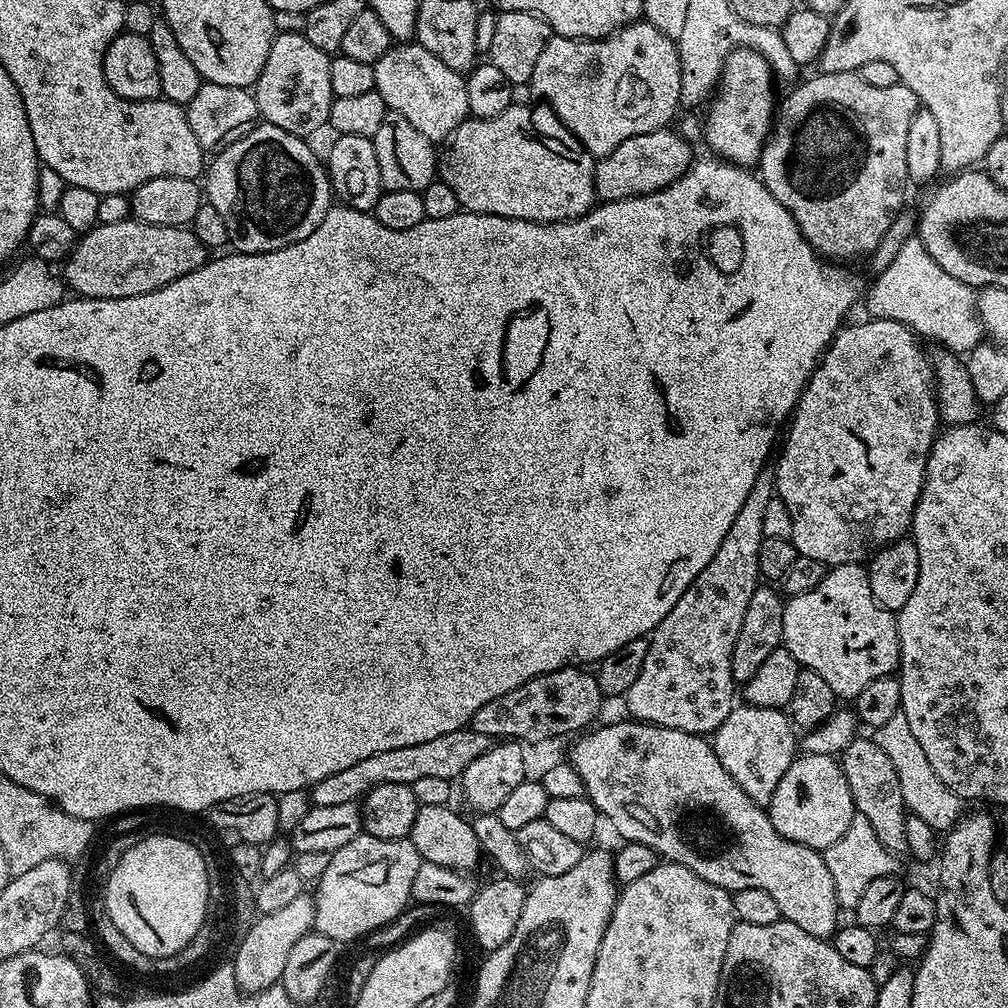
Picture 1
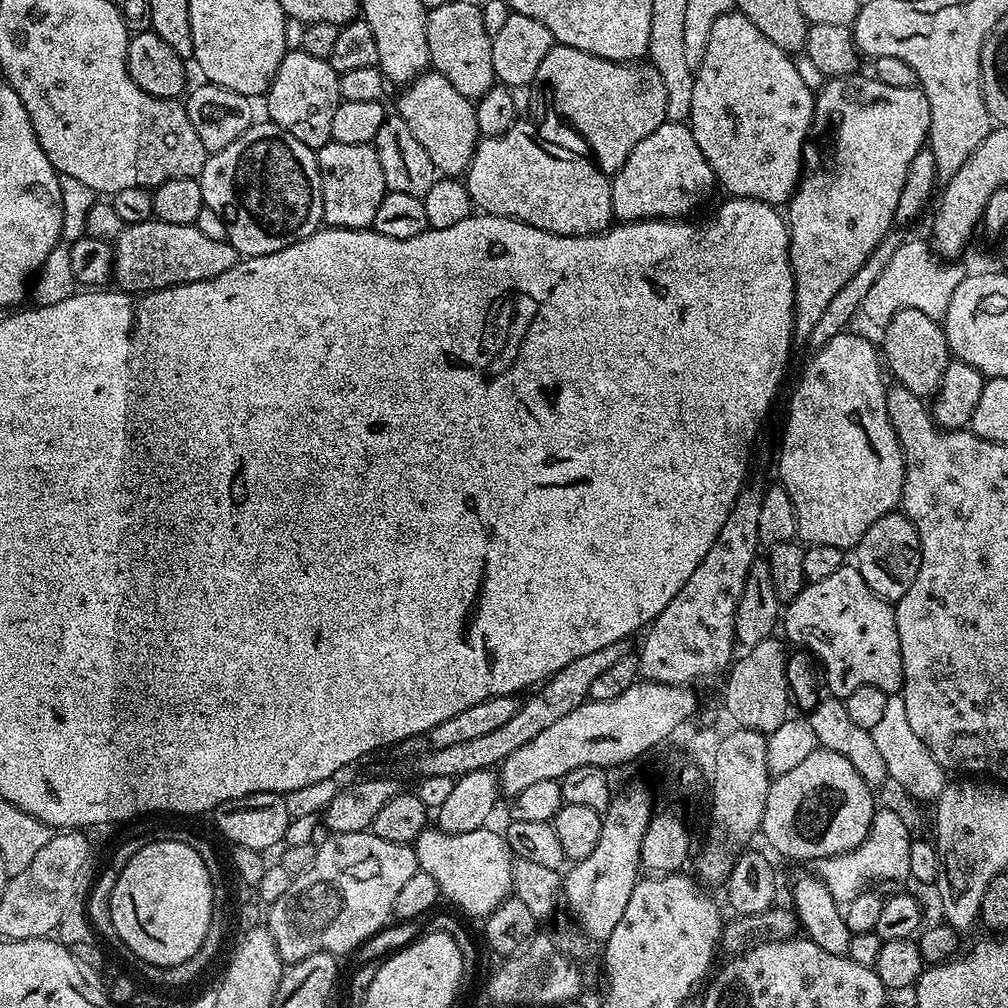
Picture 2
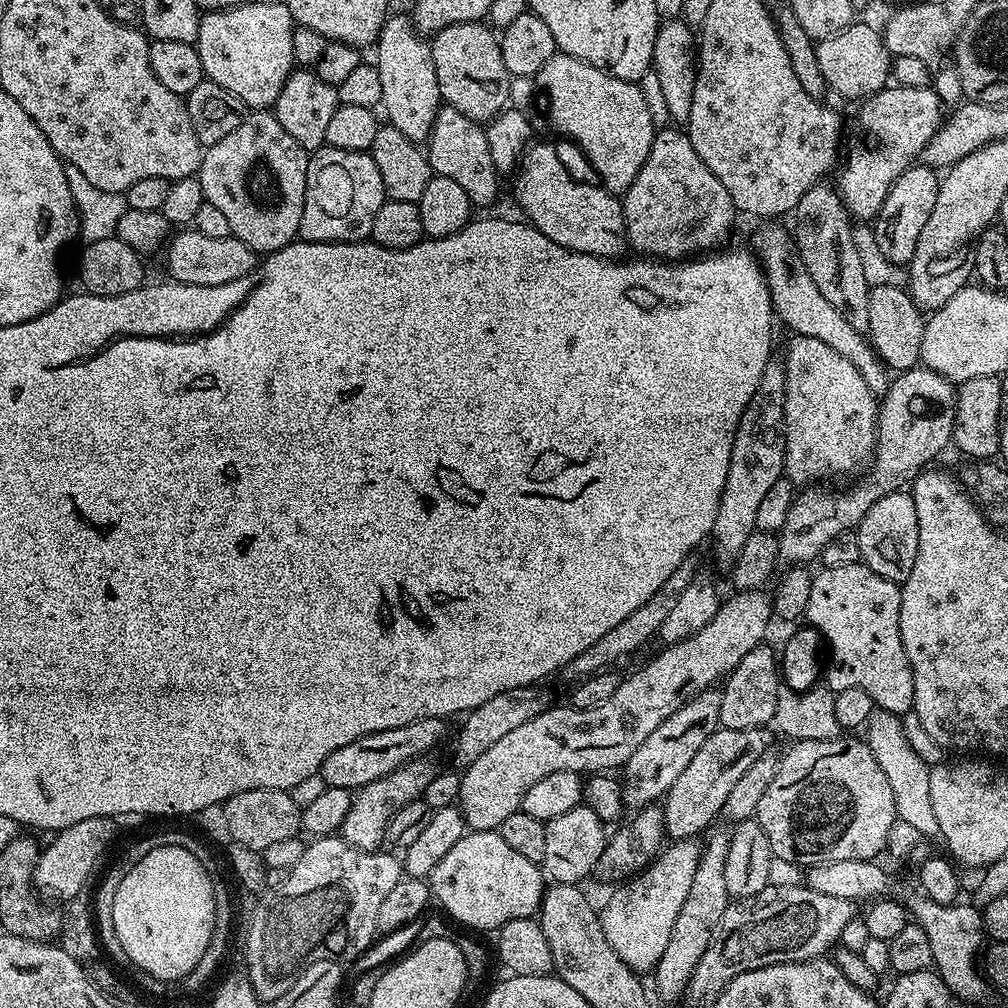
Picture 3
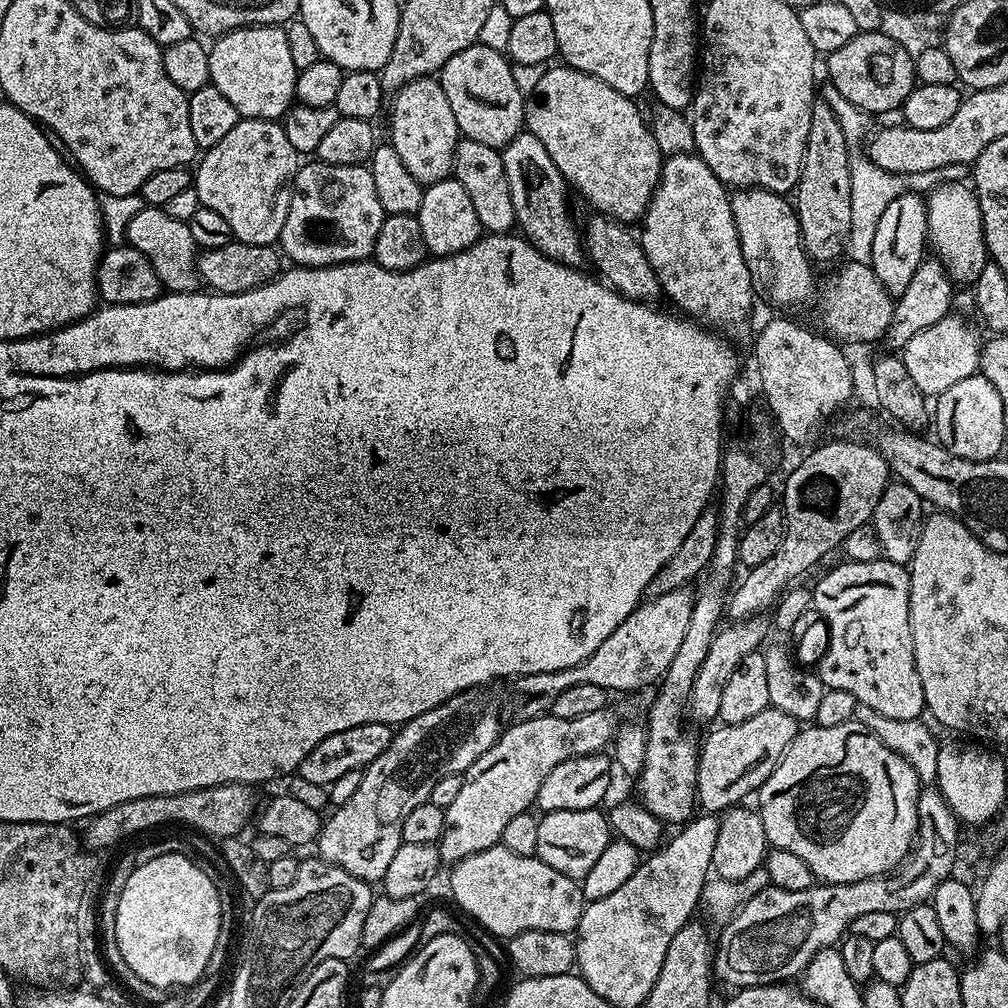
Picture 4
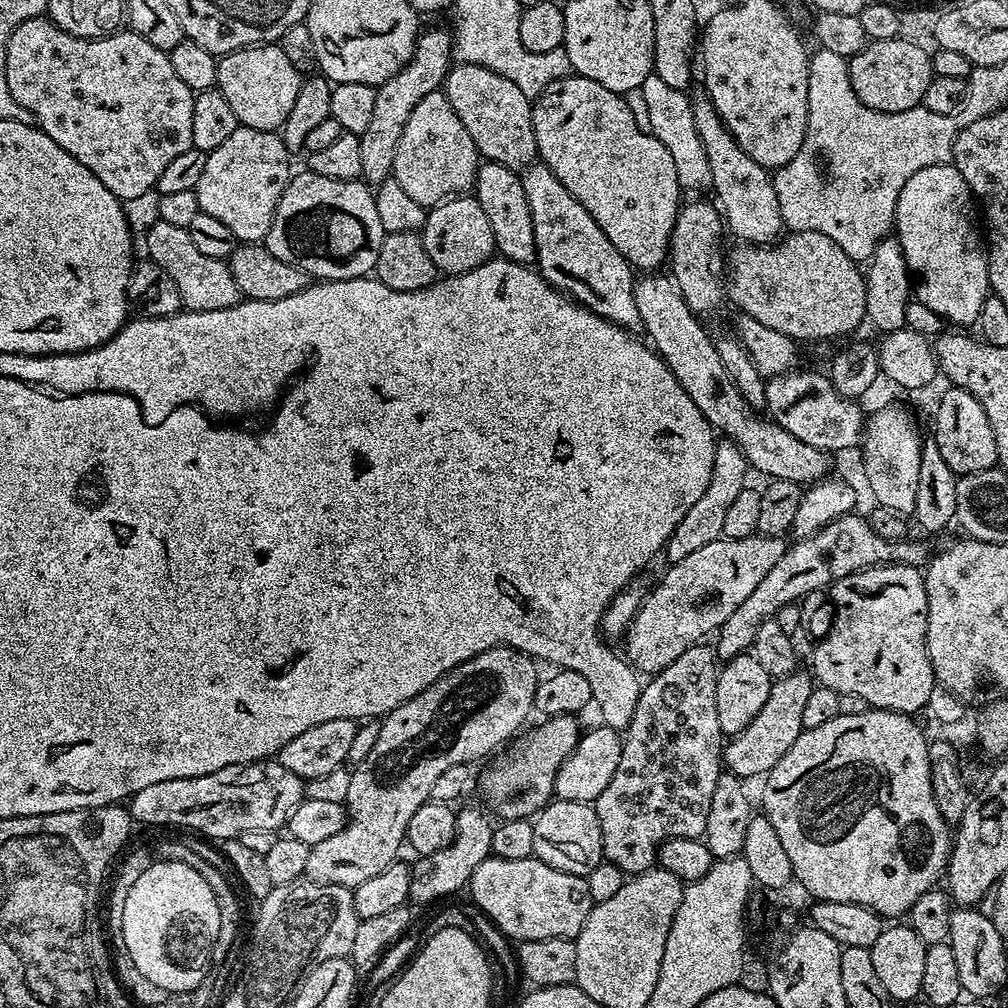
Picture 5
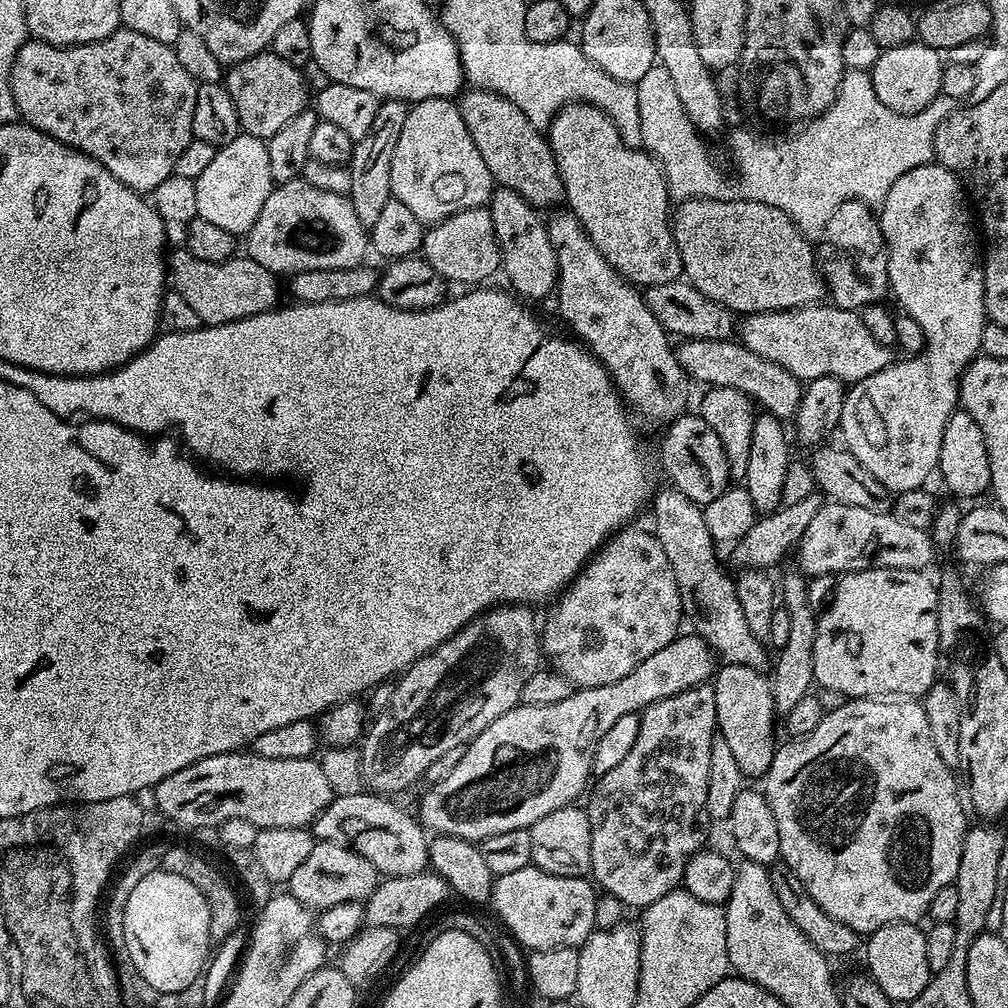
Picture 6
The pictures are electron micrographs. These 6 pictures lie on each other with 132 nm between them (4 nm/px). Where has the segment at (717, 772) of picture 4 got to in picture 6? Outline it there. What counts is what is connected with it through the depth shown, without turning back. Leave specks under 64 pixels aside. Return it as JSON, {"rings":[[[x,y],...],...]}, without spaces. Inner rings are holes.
{"rings":[[[793,570],[793,572],[786,573],[784,581],[779,581],[778,592],[782,597],[783,608],[790,614],[790,635],[786,646],[782,646],[775,653],[774,663],[770,668],[770,679],[776,711],[786,714],[814,688],[814,634],[818,614],[810,606],[808,580],[803,572]]]}

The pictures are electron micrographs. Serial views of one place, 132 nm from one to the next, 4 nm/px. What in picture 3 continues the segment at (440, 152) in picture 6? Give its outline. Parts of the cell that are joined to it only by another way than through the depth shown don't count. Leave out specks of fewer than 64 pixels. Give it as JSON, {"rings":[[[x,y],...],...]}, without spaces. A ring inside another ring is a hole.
{"rings":[[[389,15],[374,45],[374,63],[382,81],[380,104],[388,115],[387,123],[402,130],[406,138],[424,142],[432,133],[436,116],[442,107],[438,74],[434,70],[434,58],[429,41],[421,35],[415,23],[407,15],[404,16]]]}

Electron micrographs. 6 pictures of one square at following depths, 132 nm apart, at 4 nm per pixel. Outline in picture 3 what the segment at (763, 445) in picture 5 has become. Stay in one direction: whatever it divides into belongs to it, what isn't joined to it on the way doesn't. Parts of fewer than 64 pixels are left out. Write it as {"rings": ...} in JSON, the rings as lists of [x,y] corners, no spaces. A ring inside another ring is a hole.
{"rings":[[[567,138],[557,141],[557,144],[533,143],[525,151],[515,173],[517,206],[528,215],[527,223],[546,234],[550,242],[558,242],[558,246],[601,256],[603,260],[623,257],[630,245],[621,197],[597,182],[595,172],[584,170],[579,176],[568,164],[583,165],[584,151]]]}

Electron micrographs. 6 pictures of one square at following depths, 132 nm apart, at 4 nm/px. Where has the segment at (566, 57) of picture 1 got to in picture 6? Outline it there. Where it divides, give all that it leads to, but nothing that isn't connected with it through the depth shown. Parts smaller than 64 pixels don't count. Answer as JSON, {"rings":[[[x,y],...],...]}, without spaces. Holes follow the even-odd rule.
{"rings":[[[568,104],[561,108],[546,129],[546,135],[554,162],[558,162],[567,207],[586,230],[590,242],[598,246],[602,258],[606,258],[606,262],[610,262],[610,266],[614,266],[614,270],[618,270],[627,280],[644,288],[681,279],[684,267],[672,233],[668,183],[657,160],[640,148],[626,146],[614,122],[593,104]]]}

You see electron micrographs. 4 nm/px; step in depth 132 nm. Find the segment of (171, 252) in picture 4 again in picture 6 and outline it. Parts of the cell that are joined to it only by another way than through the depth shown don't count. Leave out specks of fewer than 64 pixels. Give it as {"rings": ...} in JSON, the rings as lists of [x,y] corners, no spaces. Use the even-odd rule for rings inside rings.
{"rings":[[[180,246],[176,253],[166,260],[166,272],[170,277],[171,287],[198,314],[201,325],[225,324],[254,314],[269,312],[277,307],[280,300],[280,284],[277,273],[258,266],[258,262],[247,258],[233,258],[226,262],[202,262],[194,258],[187,247]]]}

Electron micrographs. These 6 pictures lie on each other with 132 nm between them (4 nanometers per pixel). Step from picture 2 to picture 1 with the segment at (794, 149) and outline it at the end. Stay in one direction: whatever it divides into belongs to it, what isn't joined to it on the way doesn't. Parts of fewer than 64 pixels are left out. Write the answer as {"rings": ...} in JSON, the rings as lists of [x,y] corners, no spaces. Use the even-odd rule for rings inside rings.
{"rings":[[[734,49],[725,58],[714,95],[707,105],[708,117],[703,117],[702,120],[703,143],[708,143],[716,151],[713,153],[717,157],[747,168],[759,161],[778,108],[778,96],[776,100],[772,93],[772,82],[774,83],[774,75],[770,65],[755,50]]]}

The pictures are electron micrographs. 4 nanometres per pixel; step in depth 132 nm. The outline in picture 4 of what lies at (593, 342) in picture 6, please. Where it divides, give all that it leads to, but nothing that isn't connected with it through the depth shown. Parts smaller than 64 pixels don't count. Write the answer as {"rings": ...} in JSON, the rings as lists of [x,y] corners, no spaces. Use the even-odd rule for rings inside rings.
{"rings":[[[527,130],[519,132],[502,149],[502,166],[506,166],[506,180],[510,182],[510,198],[514,201],[516,228],[524,239],[534,245],[542,254],[563,264],[580,266],[585,263],[586,253],[582,247],[582,232],[572,221],[568,209],[570,185],[563,174],[554,166],[554,158],[546,154],[546,146]]]}

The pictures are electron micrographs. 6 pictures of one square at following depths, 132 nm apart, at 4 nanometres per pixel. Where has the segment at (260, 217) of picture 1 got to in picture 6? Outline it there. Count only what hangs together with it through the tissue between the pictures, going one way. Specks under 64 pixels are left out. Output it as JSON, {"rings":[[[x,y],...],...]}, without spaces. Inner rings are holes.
{"rings":[[[236,136],[234,142],[226,142],[226,146],[216,149],[214,159],[207,164],[203,174],[198,174],[195,182],[198,216],[222,230],[246,234],[254,222],[258,222],[258,214],[274,187],[267,143],[257,136]]]}

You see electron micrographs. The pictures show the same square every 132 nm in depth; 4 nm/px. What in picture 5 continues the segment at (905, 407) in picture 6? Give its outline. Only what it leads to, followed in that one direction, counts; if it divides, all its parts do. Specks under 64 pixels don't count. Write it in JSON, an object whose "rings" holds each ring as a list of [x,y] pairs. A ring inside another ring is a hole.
{"rings":[[[953,163],[926,166],[926,170],[918,170],[918,174],[912,175],[906,186],[902,186],[902,194],[898,194],[894,236],[900,241],[906,266],[914,281],[915,299],[924,303],[934,314],[938,314],[944,322],[952,326],[975,325],[982,310],[982,302],[986,302],[990,295],[988,254],[981,229],[980,232],[976,229],[976,220],[978,224],[978,212],[974,207],[972,191],[966,186],[966,178],[958,174]],[[880,408],[867,417],[862,437],[864,448],[864,476],[868,479],[868,488],[872,491],[875,503],[881,508],[889,508],[901,514],[913,511],[918,489],[918,472],[922,463],[922,432],[916,429],[912,416],[904,408]]]}

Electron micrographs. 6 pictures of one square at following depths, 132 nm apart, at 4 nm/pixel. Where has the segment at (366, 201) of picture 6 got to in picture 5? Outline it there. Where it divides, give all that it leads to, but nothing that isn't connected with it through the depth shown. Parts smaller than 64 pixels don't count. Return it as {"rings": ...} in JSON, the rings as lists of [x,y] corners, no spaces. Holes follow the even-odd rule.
{"rings":[[[432,28],[428,32],[427,29],[416,37],[416,49],[410,62],[406,62],[406,66],[402,66],[394,78],[376,88],[372,117],[364,133],[359,136],[362,146],[362,177],[369,185],[378,185],[391,177],[394,153],[398,151],[398,138],[402,138],[410,110],[414,110],[414,106],[418,106],[426,94],[437,91],[443,85],[453,64],[451,31],[443,32],[440,28]]]}

